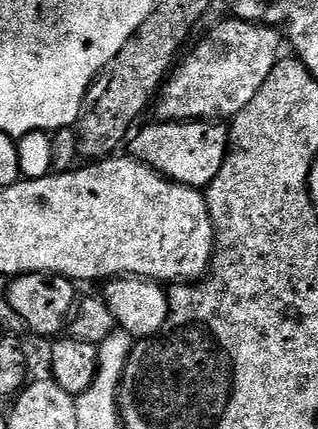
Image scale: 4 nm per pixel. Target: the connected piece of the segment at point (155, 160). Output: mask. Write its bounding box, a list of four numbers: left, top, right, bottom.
[128,120,229,190]

